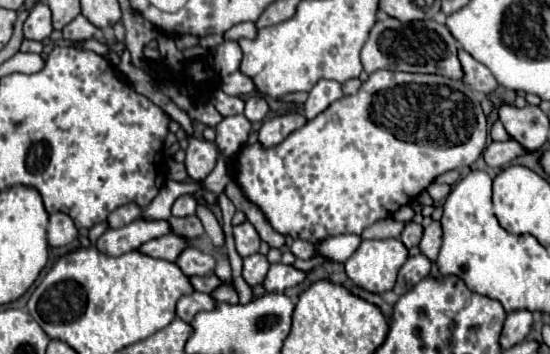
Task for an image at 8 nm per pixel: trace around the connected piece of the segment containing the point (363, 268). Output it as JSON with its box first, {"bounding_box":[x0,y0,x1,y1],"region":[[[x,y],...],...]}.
{"bounding_box":[344,239,408,293],"region":[[[368,239],[344,263],[348,277],[356,287],[370,293],[390,291],[398,269],[408,259],[408,249],[400,239]]]}

